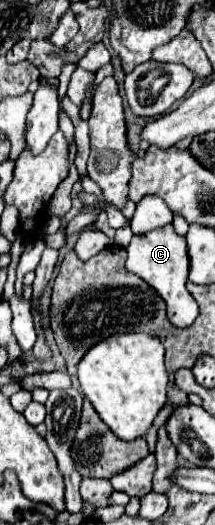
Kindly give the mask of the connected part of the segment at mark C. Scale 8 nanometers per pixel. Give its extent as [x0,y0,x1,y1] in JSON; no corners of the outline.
[126,225,198,327]

